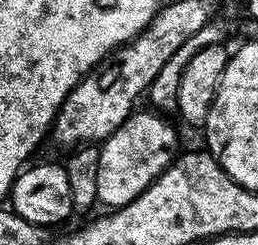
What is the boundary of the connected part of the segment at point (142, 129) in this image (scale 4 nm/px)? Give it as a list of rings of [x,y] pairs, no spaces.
[[[136,110],[99,147],[97,169],[97,197],[104,208],[114,209],[129,205],[149,186],[170,163],[175,162],[179,135],[170,118],[154,110]]]

